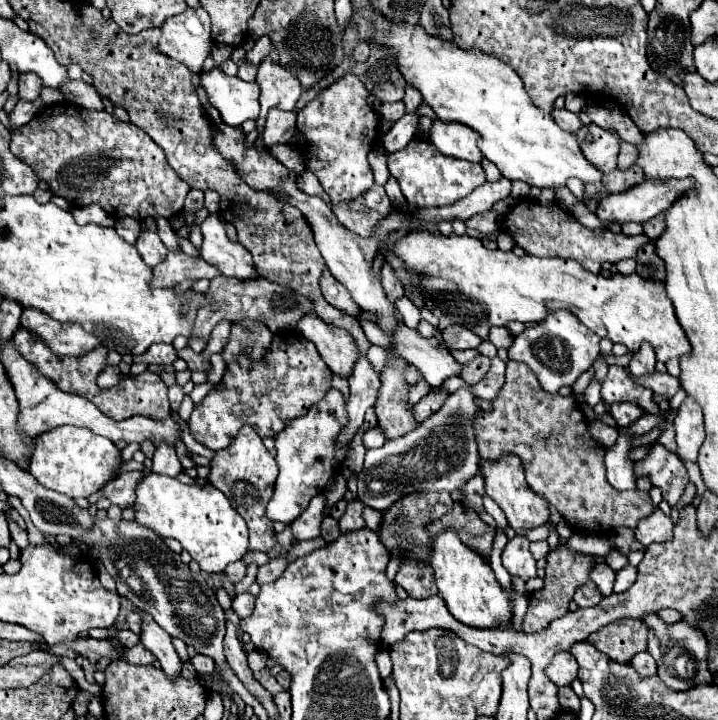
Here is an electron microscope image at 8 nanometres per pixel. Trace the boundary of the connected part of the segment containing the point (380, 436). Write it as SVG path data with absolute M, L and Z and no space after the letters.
M380 426L370 428L370 430L364 434L364 446L366 446L366 448L380 448L384 442L386 442L386 436L384 436L384 432L382 432Z

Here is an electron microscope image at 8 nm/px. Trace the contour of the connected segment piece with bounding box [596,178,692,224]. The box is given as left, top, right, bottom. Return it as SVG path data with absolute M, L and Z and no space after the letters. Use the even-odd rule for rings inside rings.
M672 180L672 182L644 182L626 190L624 194L606 196L598 208L596 216L602 222L646 222L664 210L668 210L670 202L674 202L684 190L690 190L692 182L688 180Z

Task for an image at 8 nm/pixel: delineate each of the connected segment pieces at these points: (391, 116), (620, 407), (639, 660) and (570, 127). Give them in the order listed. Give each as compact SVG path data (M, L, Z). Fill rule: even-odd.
M396 102L396 104L382 104L376 108L376 114L380 120L398 120L406 114L406 106L404 102Z
M612 404L610 406L610 416L616 420L618 426L628 426L630 422L634 422L636 418L640 418L644 412L640 410L640 406L636 404Z
M646 652L636 654L636 656L630 660L630 664L636 668L636 672L638 672L640 676L654 676L654 674L656 674L656 662L654 662L654 658L648 656Z
M552 110L550 116L552 116L554 122L556 122L562 130L566 130L566 132L576 132L576 130L580 130L580 126L582 126L582 122L578 120L578 116L572 114L572 112L568 112L568 110Z

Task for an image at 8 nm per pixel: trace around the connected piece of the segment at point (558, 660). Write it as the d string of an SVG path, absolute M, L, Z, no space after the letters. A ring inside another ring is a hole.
M560 652L552 660L552 664L546 670L546 676L556 684L556 686L570 686L576 676L578 676L578 664L576 658L570 652Z

